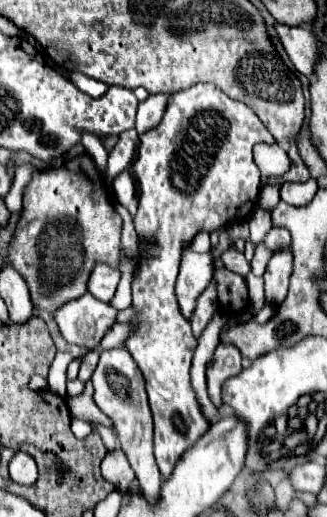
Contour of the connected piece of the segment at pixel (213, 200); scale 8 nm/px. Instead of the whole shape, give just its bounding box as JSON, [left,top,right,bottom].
[125,84,271,478]

